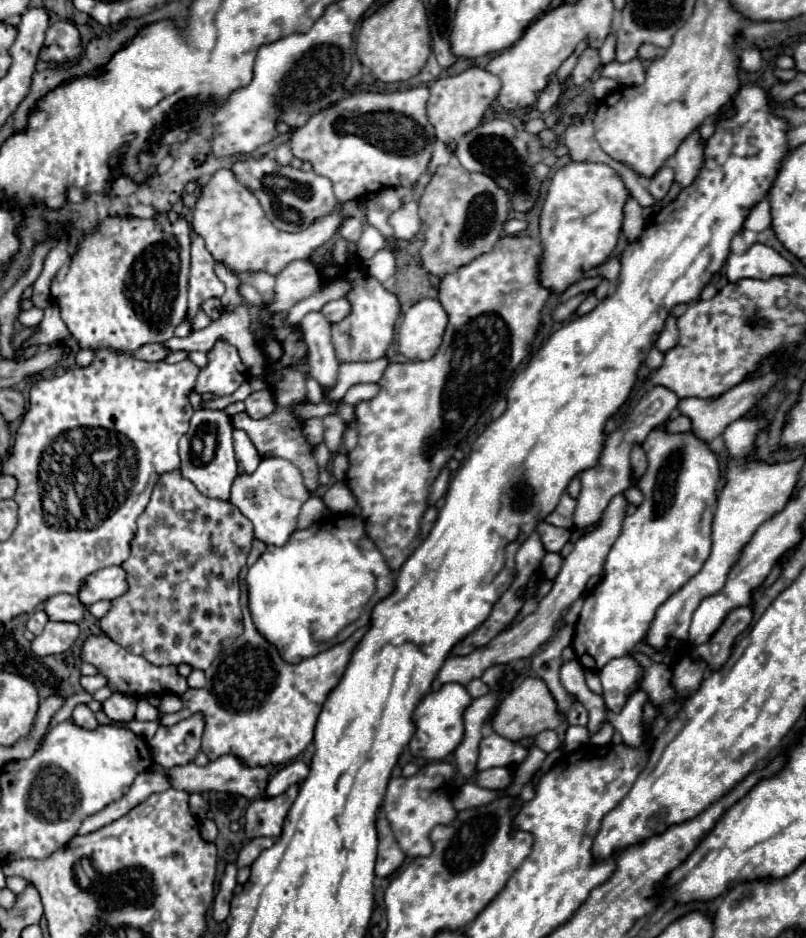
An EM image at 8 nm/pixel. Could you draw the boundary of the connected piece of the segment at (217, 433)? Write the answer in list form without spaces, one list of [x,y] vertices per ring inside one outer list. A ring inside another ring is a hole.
[[[196,410],[190,418],[190,430],[180,438],[180,460],[182,474],[188,478],[204,496],[228,500],[232,478],[236,478],[236,458],[232,450],[232,422],[222,410]]]

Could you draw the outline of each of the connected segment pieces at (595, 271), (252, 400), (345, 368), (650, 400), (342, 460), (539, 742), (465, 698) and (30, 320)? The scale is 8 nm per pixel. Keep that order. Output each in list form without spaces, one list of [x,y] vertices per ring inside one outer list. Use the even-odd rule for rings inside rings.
[[[610,258],[602,266],[588,270],[584,276],[586,278],[590,278],[590,276],[602,276],[602,278],[606,278],[610,282],[616,282],[618,276],[620,276],[620,258]]]
[[[258,390],[258,392],[252,392],[246,400],[246,412],[252,416],[252,418],[264,418],[272,412],[272,392],[270,390]]]
[[[386,356],[378,358],[374,362],[344,362],[338,372],[336,390],[330,390],[324,396],[328,396],[328,400],[342,400],[344,394],[348,392],[348,388],[352,388],[354,384],[378,382],[388,364],[390,364],[390,360]]]
[[[656,386],[654,390],[650,390],[634,408],[634,412],[630,414],[630,418],[612,434],[608,434],[606,444],[604,444],[604,452],[600,456],[600,462],[594,468],[588,468],[580,474],[580,482],[582,482],[582,490],[580,496],[576,500],[576,512],[574,512],[574,528],[572,528],[571,541],[576,542],[582,534],[590,532],[594,528],[594,524],[600,520],[602,512],[606,510],[608,502],[612,500],[612,496],[624,492],[626,488],[630,488],[630,450],[634,444],[642,444],[644,438],[648,436],[650,430],[664,426],[670,418],[670,412],[678,406],[678,396],[664,388],[664,386]]]
[[[346,454],[334,456],[334,460],[332,460],[332,474],[334,474],[334,478],[336,480],[344,480],[346,470],[348,470],[348,458],[346,458]]]
[[[546,730],[535,738],[535,744],[546,753],[559,748],[559,739],[556,732]]]
[[[444,684],[440,690],[428,692],[426,698],[418,704],[414,722],[416,722],[416,734],[410,740],[410,752],[424,760],[444,760],[464,738],[464,710],[472,704],[470,694],[462,684]]]
[[[30,308],[30,310],[26,310],[26,312],[20,312],[20,322],[24,324],[24,326],[38,326],[40,324],[40,320],[42,320],[42,316],[44,316],[44,310],[42,308]]]

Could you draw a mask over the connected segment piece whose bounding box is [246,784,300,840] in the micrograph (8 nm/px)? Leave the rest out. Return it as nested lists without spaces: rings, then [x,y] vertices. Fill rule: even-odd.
[[[294,784],[280,796],[262,796],[252,800],[246,810],[246,838],[278,838],[282,834],[284,818],[298,796],[298,790],[298,784]]]

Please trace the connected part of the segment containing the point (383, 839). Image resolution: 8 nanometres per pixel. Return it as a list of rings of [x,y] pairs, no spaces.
[[[384,816],[378,818],[376,828],[378,828],[378,842],[380,842],[378,860],[376,860],[376,876],[386,878],[386,876],[394,874],[402,866],[406,856],[400,850],[396,838],[392,838],[392,830],[390,830],[388,820]]]

